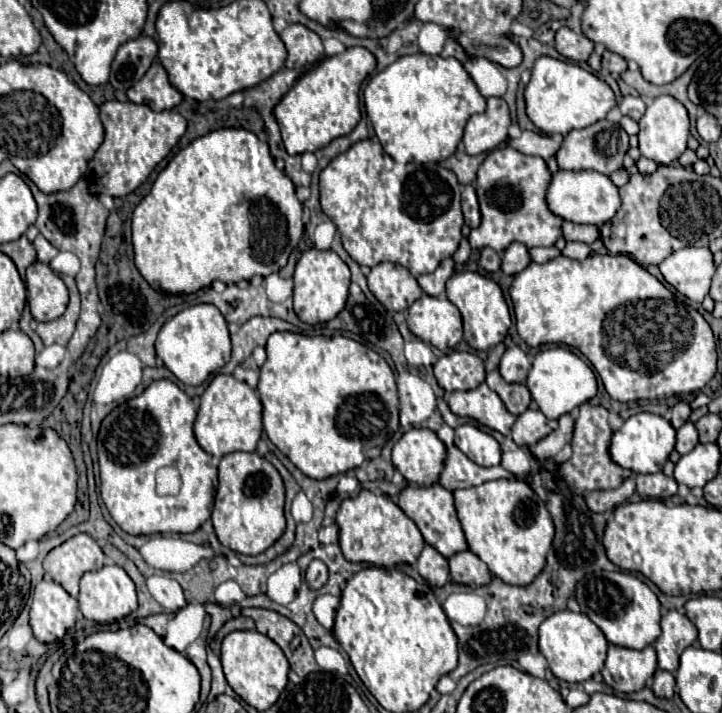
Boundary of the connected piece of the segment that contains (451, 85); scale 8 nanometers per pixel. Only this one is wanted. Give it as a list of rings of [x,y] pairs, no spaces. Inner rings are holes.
[[[425,53],[399,57],[387,69],[371,77],[371,81],[365,87],[363,101],[375,135],[379,137],[385,153],[395,163],[439,163],[451,157],[457,149],[457,143],[463,137],[467,119],[475,113],[483,113],[487,107],[487,99],[479,93],[477,85],[473,83],[461,61],[457,61],[455,57],[443,59],[439,55]]]

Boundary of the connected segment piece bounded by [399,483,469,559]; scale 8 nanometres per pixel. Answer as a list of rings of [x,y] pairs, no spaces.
[[[409,485],[405,491],[401,491],[399,495],[399,507],[405,511],[407,517],[411,517],[415,521],[415,525],[419,527],[421,535],[425,537],[427,545],[435,547],[443,557],[451,557],[459,551],[467,551],[467,541],[465,541],[465,533],[461,529],[461,523],[457,519],[457,511],[453,505],[453,493],[443,489],[441,485],[431,485],[431,487],[413,487]]]

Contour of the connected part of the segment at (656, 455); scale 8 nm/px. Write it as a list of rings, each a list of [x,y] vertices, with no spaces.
[[[639,413],[625,421],[611,439],[611,459],[633,473],[657,473],[663,469],[669,453],[675,449],[675,429],[661,415]]]

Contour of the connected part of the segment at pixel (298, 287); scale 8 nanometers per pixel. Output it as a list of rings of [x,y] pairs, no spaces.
[[[307,249],[303,251],[301,259],[297,261],[295,267],[295,289],[293,289],[293,307],[297,317],[303,323],[317,325],[317,323],[327,323],[335,319],[349,297],[349,283],[351,283],[351,273],[345,261],[335,253],[335,251],[319,251],[319,249]]]

